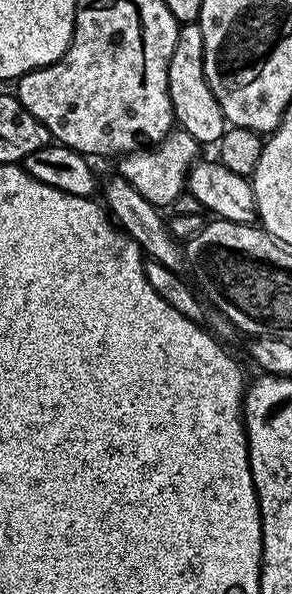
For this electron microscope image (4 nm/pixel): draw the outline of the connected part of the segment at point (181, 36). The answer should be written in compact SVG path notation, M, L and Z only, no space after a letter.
M197 23L184 24L177 35L177 47L173 47L173 55L169 59L169 99L175 112L178 128L193 135L193 139L197 139L200 146L214 146L227 132L229 122L223 116L221 107L205 79L205 39L201 39L201 27Z

